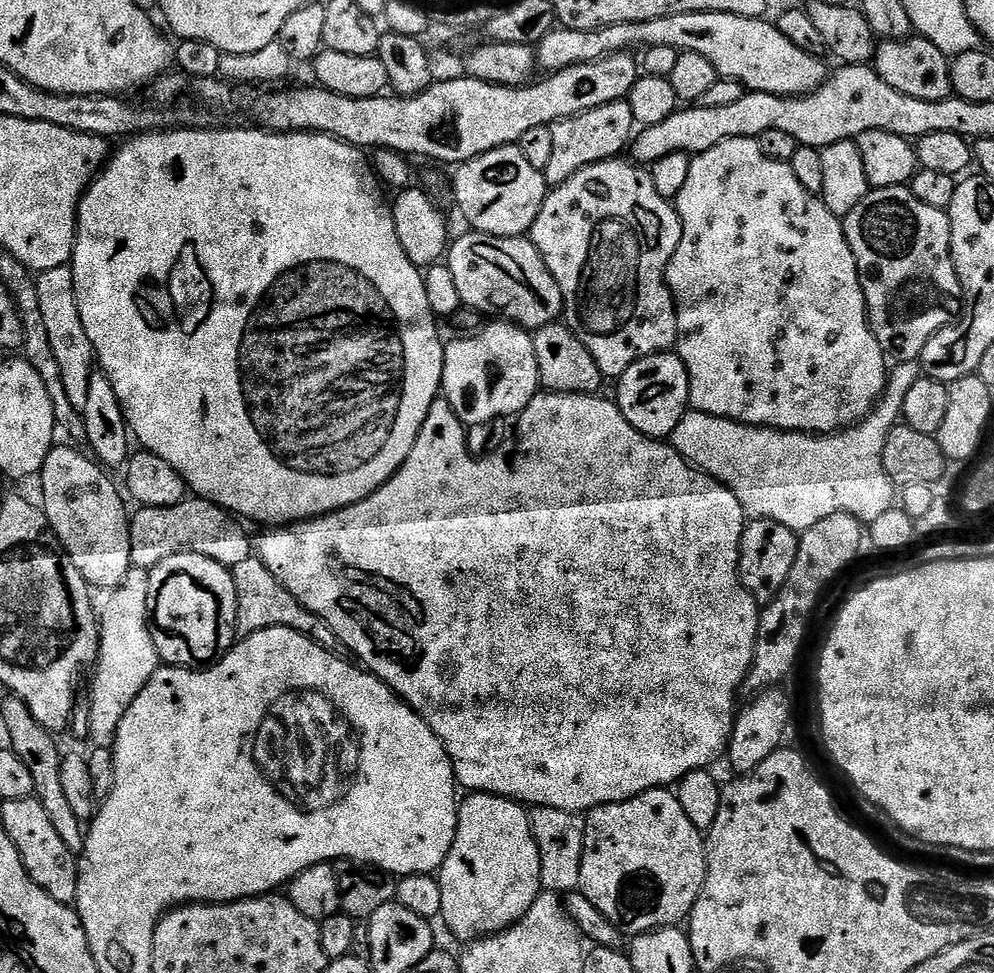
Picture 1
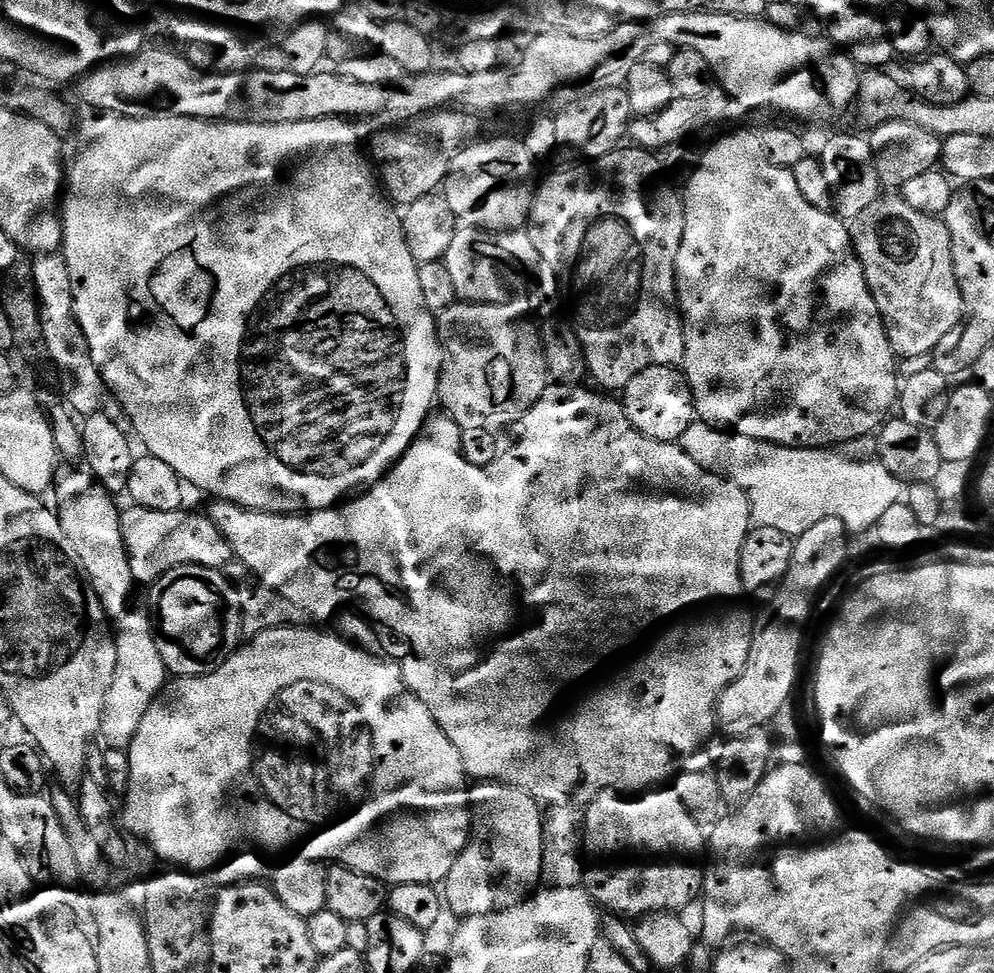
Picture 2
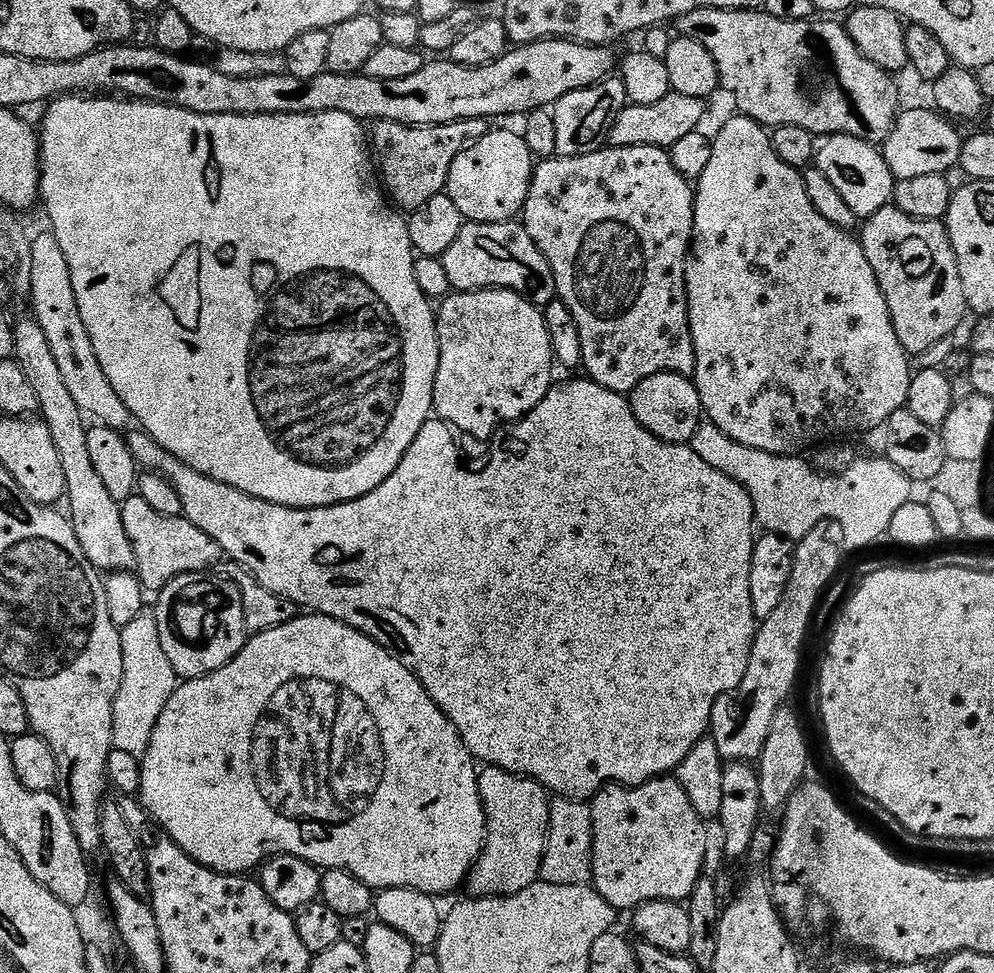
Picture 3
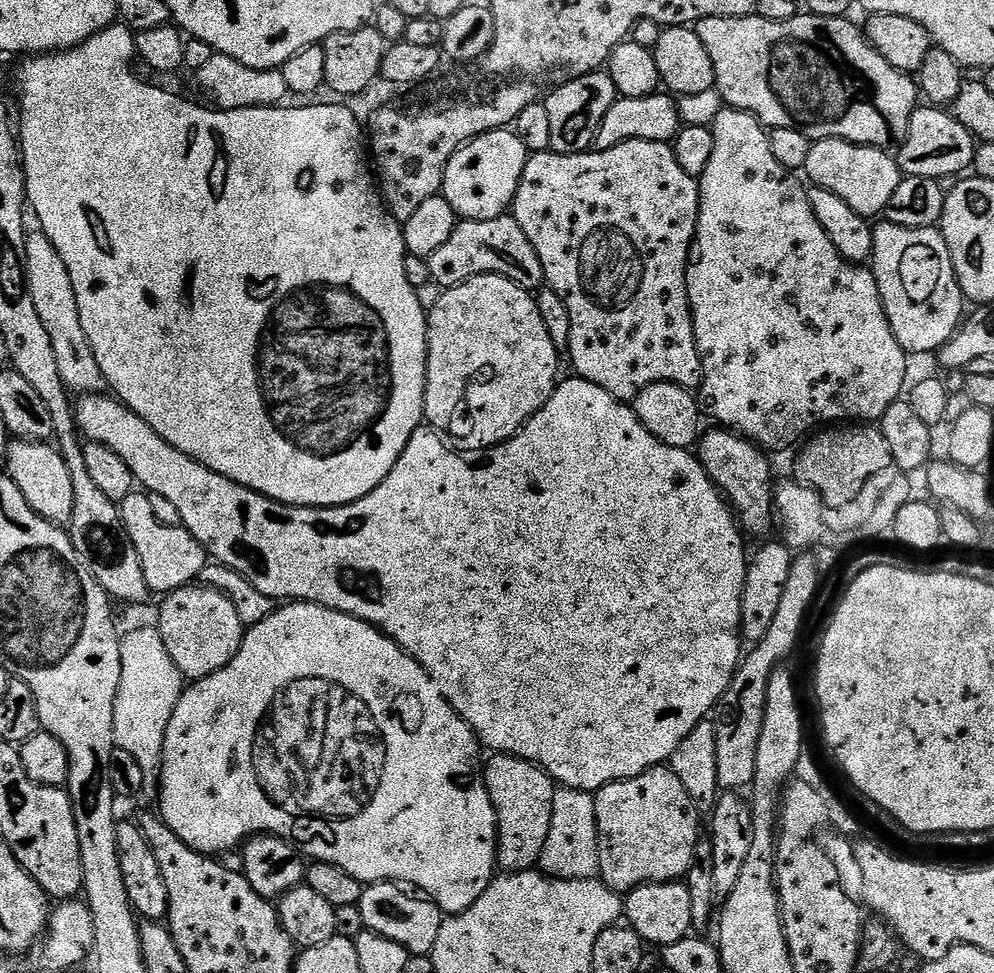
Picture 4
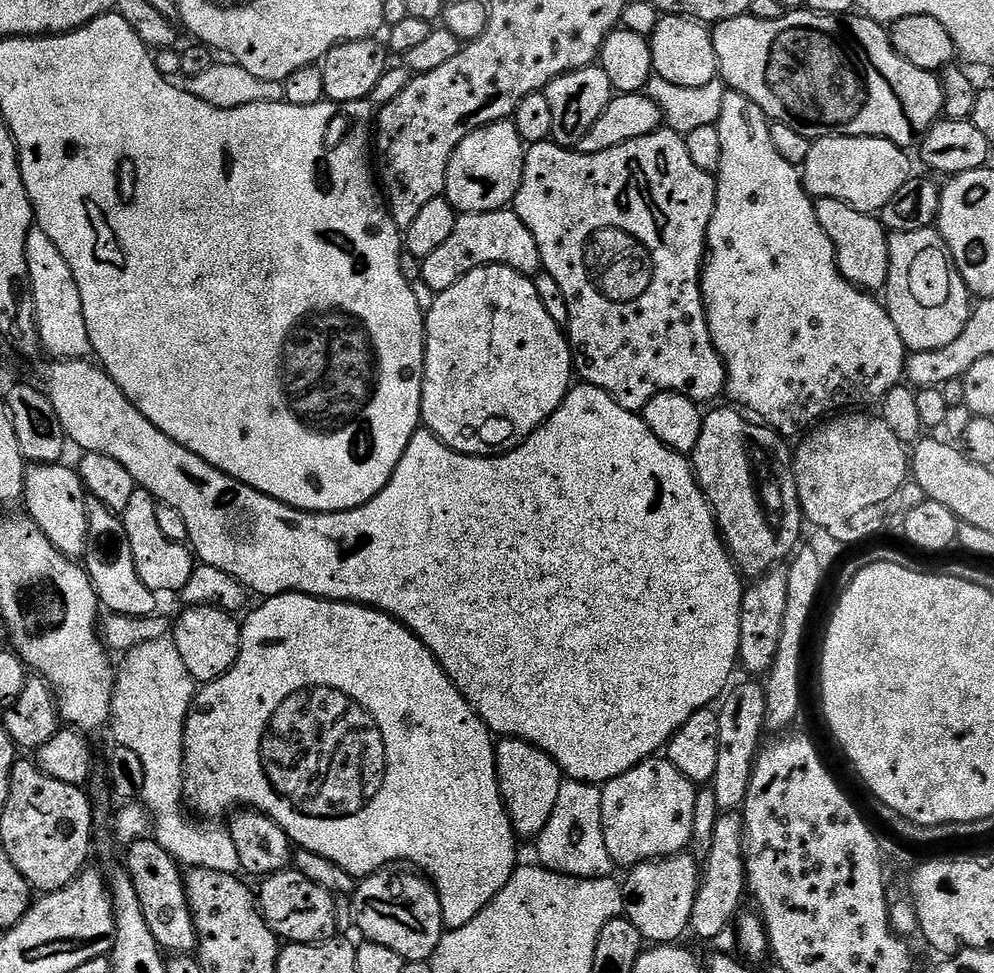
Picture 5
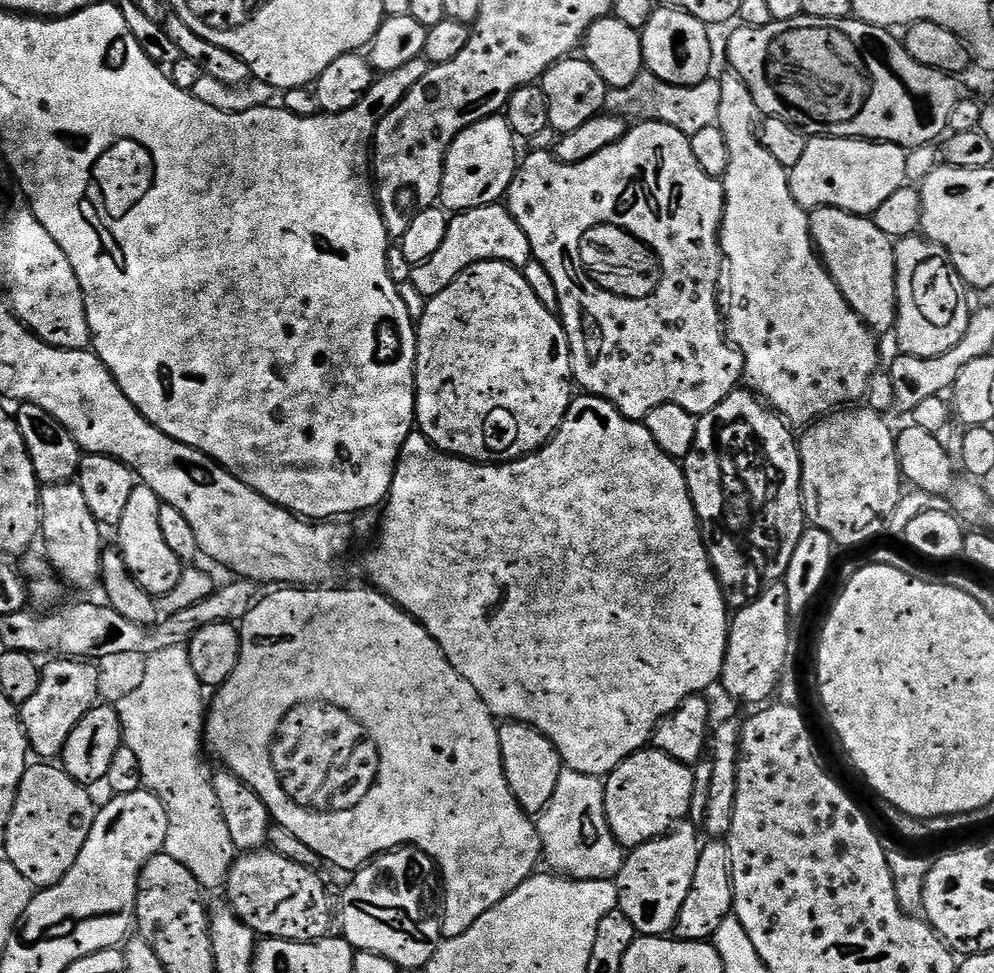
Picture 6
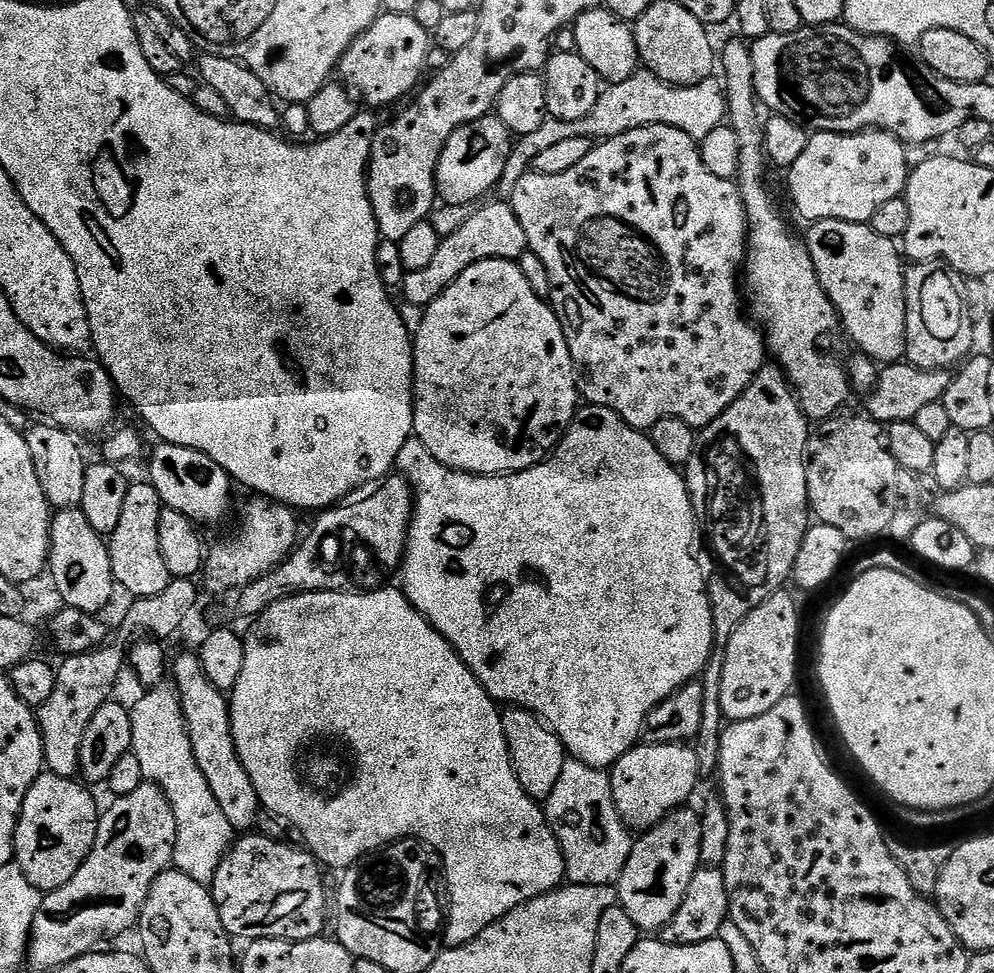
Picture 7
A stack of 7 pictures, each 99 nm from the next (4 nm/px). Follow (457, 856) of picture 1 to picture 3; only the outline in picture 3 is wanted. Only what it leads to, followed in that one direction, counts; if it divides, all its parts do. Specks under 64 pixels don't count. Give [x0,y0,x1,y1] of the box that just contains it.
[466,766,550,897]

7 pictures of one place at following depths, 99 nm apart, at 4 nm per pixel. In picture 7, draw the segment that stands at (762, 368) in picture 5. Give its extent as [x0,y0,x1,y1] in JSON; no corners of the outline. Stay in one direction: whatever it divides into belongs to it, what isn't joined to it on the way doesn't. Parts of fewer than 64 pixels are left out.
[718,38,850,422]

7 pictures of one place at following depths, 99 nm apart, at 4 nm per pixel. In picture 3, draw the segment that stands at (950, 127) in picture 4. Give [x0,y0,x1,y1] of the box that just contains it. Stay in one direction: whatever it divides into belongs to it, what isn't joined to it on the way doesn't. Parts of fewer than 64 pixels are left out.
[882,107,964,180]

